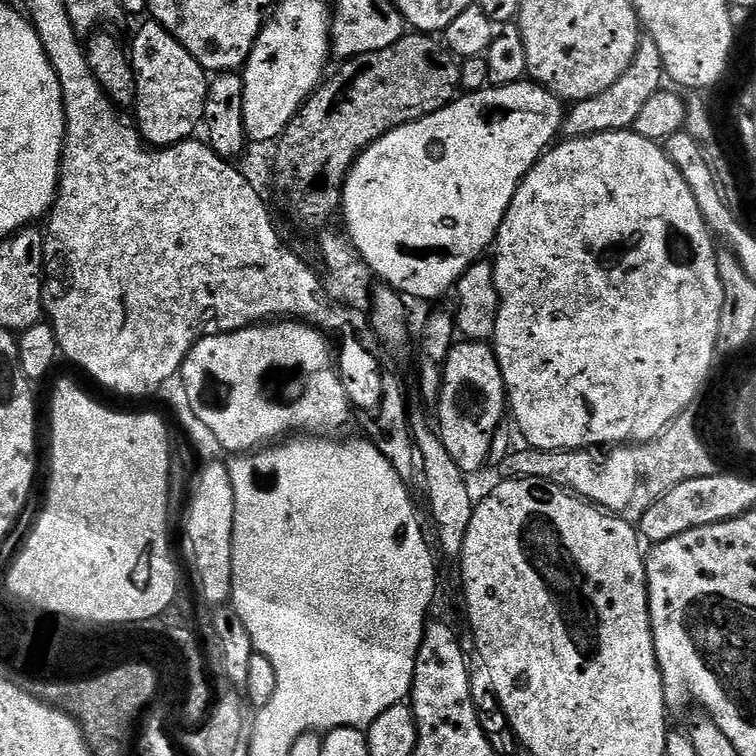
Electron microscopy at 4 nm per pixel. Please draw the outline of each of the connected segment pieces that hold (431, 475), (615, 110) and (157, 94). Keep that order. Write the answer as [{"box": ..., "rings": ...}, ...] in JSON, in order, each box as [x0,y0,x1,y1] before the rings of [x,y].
[{"box":[410,415,475,560],"rings":[[[413,415],[410,420],[411,436],[415,441],[419,463],[422,465],[422,484],[428,490],[430,508],[438,530],[438,540],[441,550],[452,560],[457,559],[464,550],[465,538],[469,532],[475,512],[475,501],[466,481],[466,473],[450,458],[450,450],[446,450],[443,440],[423,420],[422,417]]]},{"box":[563,38,666,138],"rings":[[[651,38],[641,39],[638,50],[630,66],[610,86],[610,90],[602,90],[594,98],[575,101],[567,109],[564,117],[563,135],[568,138],[578,136],[593,136],[603,132],[627,132],[635,125],[636,119],[646,107],[646,102],[665,87],[666,77],[664,75],[664,63],[662,54],[658,50],[656,43]]]},{"box":[130,22,210,148],"rings":[[[155,22],[147,23],[137,30],[136,37],[132,40],[132,48],[130,44],[130,59],[136,75],[136,102],[134,105],[136,121],[134,124],[140,135],[143,136],[145,144],[154,148],[171,148],[172,145],[179,144],[181,140],[197,135],[206,110],[210,76],[205,72],[203,66],[193,58],[190,50],[186,50],[186,46],[182,46],[182,42],[178,42],[178,38],[174,38],[174,34],[170,34],[170,30],[166,30]]]}]

